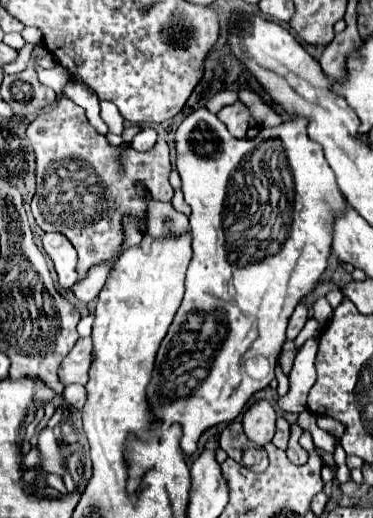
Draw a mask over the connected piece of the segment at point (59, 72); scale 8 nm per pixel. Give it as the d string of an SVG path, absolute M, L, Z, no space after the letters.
M57 65L51 69L42 69L36 66L35 69L38 79L43 85L52 88L56 94L62 93L69 75L61 65Z

